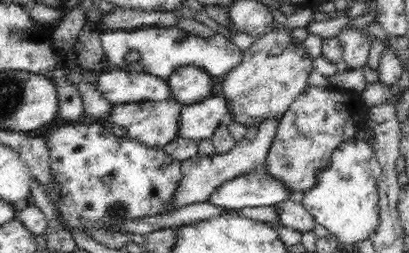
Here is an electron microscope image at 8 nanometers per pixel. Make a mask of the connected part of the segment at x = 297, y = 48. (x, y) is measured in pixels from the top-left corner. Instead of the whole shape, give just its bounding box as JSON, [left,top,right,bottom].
[222,31,312,126]

